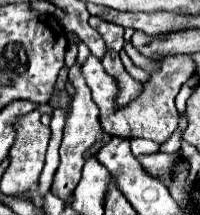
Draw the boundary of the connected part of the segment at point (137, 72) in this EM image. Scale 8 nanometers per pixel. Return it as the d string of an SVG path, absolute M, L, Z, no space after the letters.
M122 49L122 51L120 51L119 55L120 55L121 61L124 65L125 69L128 71L128 73L130 73L130 75L134 79L136 79L136 80L138 80L142 83L149 80L150 74L147 73L146 71L144 71L143 69L140 69L139 67L136 67L132 63L131 59L128 57L126 52L124 51L124 49Z

